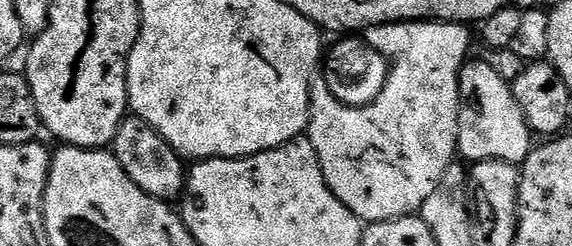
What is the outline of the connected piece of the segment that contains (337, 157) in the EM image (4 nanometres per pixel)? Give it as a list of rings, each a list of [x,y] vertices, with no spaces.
[[[400,21],[397,25],[378,25],[374,29],[367,30],[366,40],[369,45],[384,56],[390,63],[388,78],[381,93],[374,98],[368,105],[350,106],[340,102],[329,91],[313,92],[312,94],[312,112],[308,119],[308,128],[306,136],[314,143],[314,151],[318,151],[320,160],[320,169],[324,173],[324,178],[329,187],[343,205],[348,208],[354,216],[359,217],[361,222],[371,223],[374,221],[393,221],[396,217],[410,217],[419,214],[422,203],[430,199],[434,187],[442,183],[442,175],[454,164],[458,157],[458,146],[460,143],[460,71],[469,60],[468,48],[472,45],[472,37],[468,34],[469,26],[464,23],[452,23],[446,21]]]

